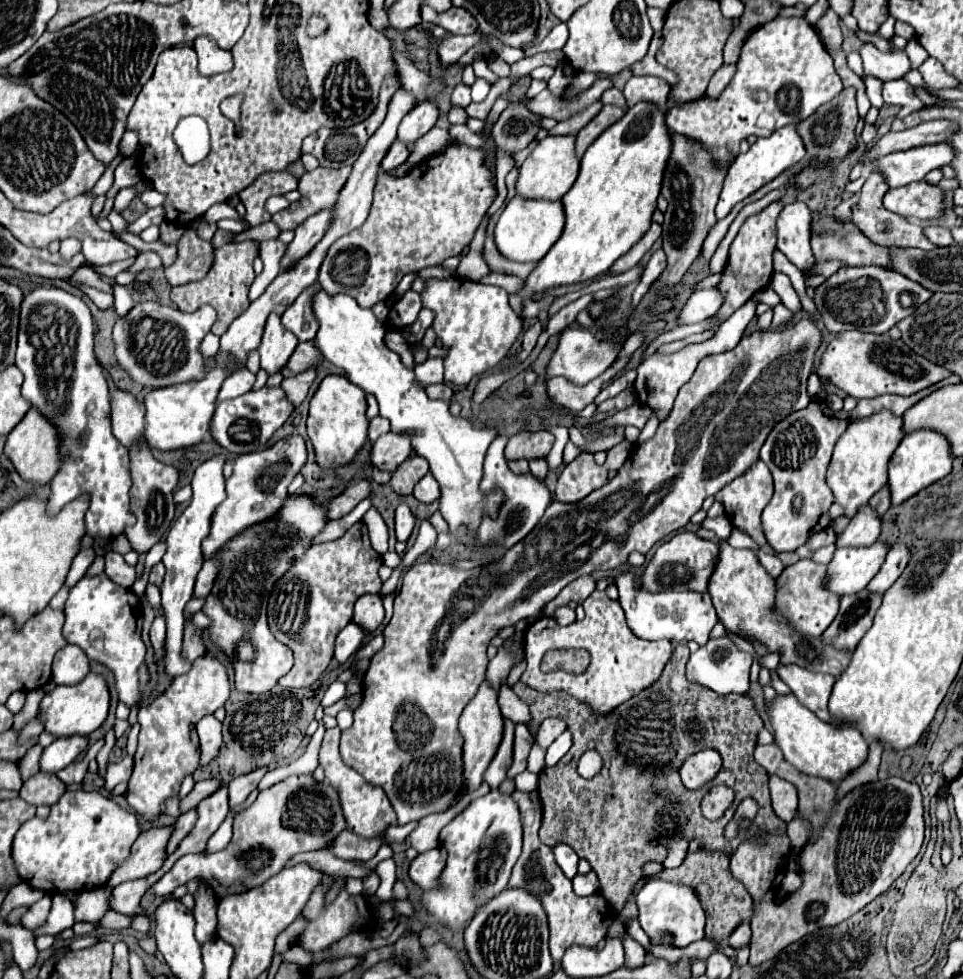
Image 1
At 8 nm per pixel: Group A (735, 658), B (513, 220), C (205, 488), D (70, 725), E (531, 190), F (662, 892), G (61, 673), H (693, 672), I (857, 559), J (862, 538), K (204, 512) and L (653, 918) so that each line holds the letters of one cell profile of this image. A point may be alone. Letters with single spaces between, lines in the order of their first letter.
A H
B
C K
D
E
F L
G
I
J

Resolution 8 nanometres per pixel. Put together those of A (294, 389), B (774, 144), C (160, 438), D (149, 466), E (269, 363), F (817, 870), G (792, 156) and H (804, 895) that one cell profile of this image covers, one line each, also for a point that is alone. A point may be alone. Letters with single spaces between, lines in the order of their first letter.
A
B G
C
D
E
F H

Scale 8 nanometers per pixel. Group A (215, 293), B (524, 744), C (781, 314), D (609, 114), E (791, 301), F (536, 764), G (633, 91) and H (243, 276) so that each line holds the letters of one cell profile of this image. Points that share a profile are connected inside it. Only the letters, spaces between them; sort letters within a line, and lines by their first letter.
A H
B
C
D
E
F
G

